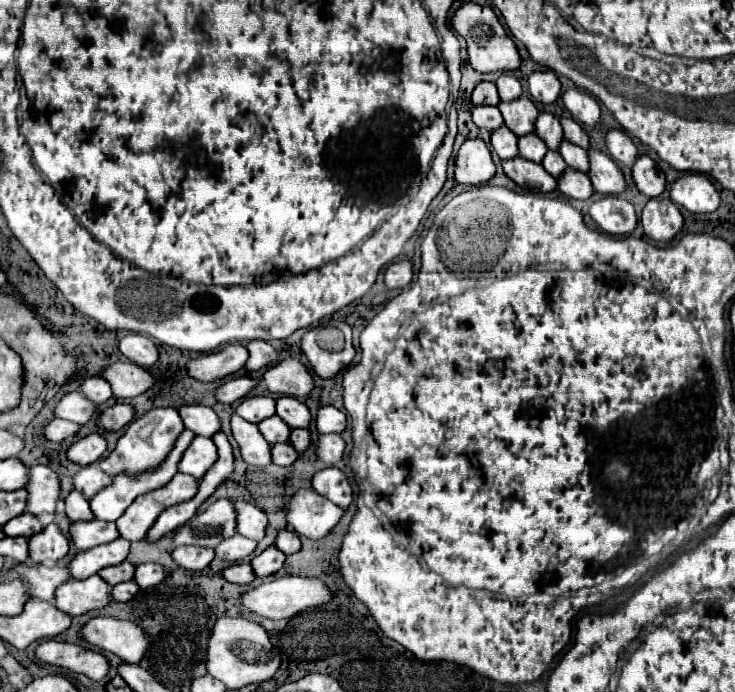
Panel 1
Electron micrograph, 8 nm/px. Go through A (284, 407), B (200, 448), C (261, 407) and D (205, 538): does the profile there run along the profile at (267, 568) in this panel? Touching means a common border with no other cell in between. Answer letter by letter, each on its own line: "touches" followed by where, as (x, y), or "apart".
A: apart
B: apart
C: apart
D: apart

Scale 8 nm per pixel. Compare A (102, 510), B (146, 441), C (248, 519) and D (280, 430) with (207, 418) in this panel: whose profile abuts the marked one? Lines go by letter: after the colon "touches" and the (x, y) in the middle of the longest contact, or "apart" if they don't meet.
A: touches (190, 430)
B: touches (181, 418)
C: apart
D: apart

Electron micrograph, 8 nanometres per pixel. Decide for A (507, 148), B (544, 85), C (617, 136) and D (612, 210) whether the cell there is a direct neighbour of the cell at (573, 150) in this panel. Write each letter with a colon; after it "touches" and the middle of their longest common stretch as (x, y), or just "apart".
A: apart
B: apart
C: apart
D: apart

